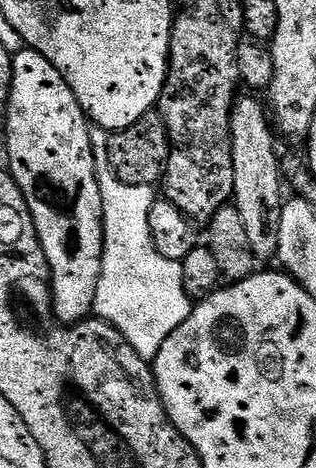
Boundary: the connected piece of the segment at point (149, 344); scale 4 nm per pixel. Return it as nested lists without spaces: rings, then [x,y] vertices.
[[[91,126],[90,144],[94,154],[96,169],[96,181],[100,185],[100,197],[102,198],[102,275],[98,279],[98,288],[94,298],[93,314],[97,318],[110,323],[124,337],[140,357],[147,361],[153,361],[156,353],[160,353],[160,345],[172,337],[172,333],[178,328],[192,310],[192,301],[184,293],[184,281],[182,280],[181,262],[160,257],[156,253],[152,233],[148,229],[148,213],[152,213],[152,205],[156,201],[154,187],[137,187],[120,181],[120,177],[110,168],[108,161],[108,141],[111,132],[103,127]]]

